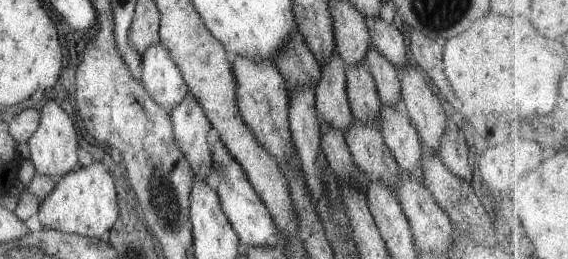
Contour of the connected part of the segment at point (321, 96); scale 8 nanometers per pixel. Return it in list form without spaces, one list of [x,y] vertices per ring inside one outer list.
[[[339,55],[329,57],[327,65],[320,67],[321,79],[314,89],[318,116],[341,133],[354,122],[346,94],[347,68]]]

